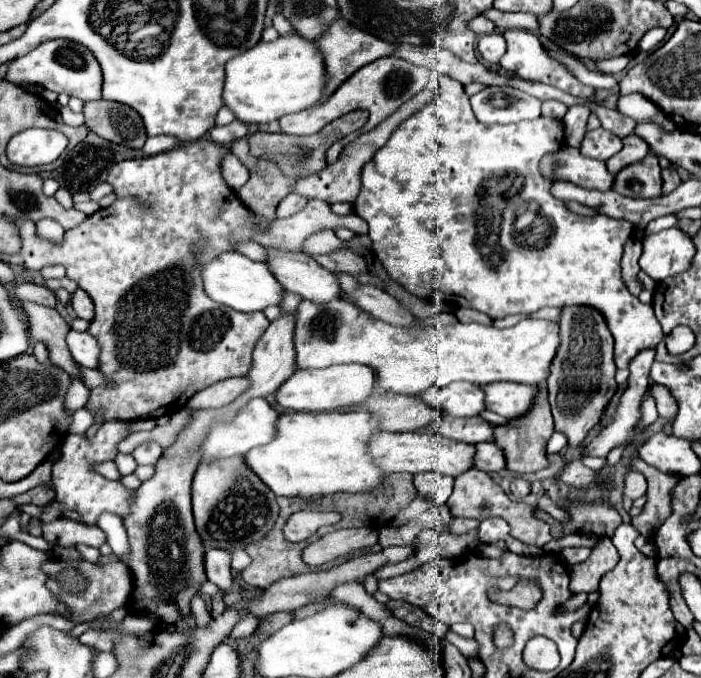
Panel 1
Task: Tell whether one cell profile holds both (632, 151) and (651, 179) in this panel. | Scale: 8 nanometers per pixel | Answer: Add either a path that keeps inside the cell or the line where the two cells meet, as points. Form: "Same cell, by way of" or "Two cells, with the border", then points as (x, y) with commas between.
Two cells, with the border (616, 174), (621, 169), (644, 159), (651, 153)

